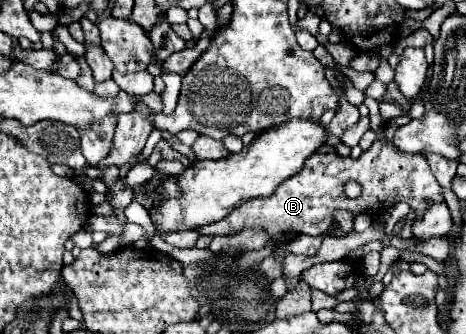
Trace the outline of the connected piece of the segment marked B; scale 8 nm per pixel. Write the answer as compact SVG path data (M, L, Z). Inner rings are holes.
M374 141L374 145L364 151L358 159L340 157L336 153L312 155L306 159L300 173L288 177L278 185L278 189L270 197L250 199L236 207L228 217L218 223L200 227L202 235L228 235L232 229L246 227L264 227L270 235L276 235L286 229L294 229L304 235L336 235L342 231L334 227L334 211L346 209L354 217L364 211L376 211L380 217L394 203L408 203L416 211L416 219L422 219L426 209L434 203L442 203L442 187L430 171L428 161L422 155L412 155L398 151L392 143ZM348 181L358 181L362 185L362 193L356 199L346 197L344 185Z

